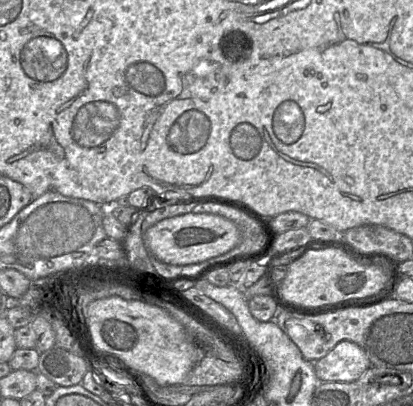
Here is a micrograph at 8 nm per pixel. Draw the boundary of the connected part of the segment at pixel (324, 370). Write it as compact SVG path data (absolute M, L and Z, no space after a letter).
M341 341L326 356L314 362L320 382L354 382L370 367L365 351L351 341Z

